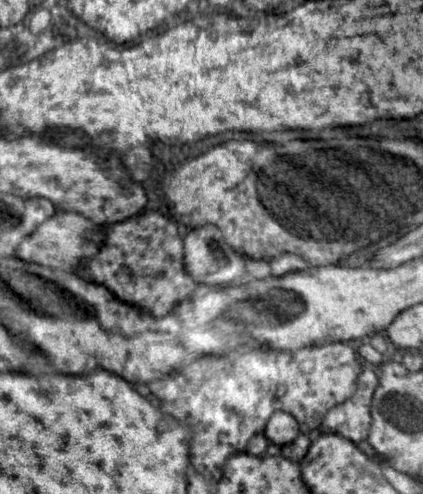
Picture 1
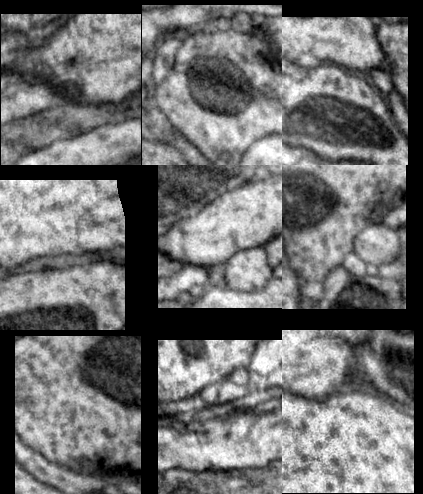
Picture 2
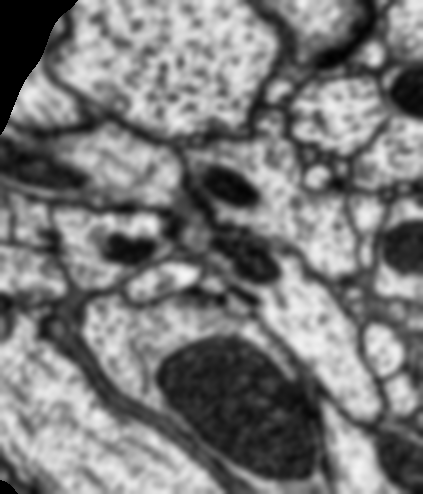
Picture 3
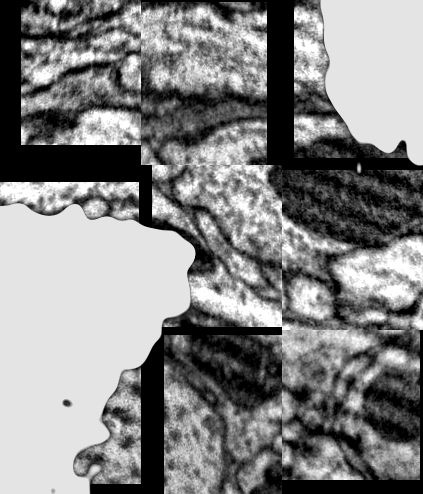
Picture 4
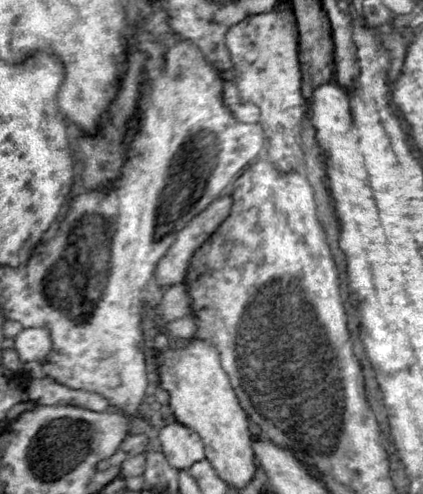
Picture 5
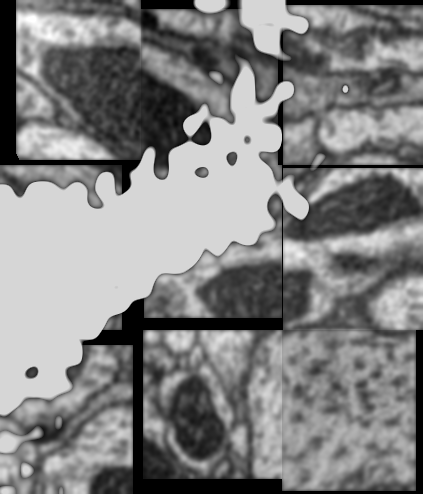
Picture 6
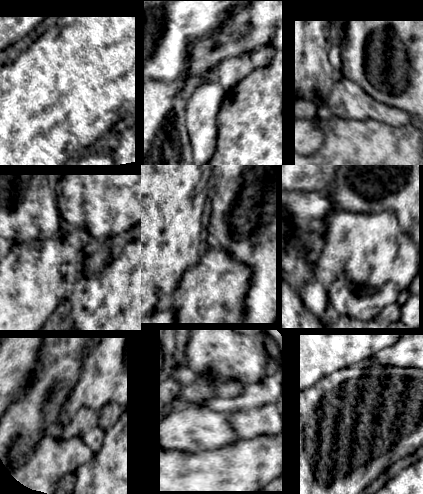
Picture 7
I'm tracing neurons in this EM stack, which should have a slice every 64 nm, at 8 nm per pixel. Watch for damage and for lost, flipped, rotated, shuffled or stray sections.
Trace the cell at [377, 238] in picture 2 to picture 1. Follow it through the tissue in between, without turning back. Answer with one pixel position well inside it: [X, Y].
[280, 429]

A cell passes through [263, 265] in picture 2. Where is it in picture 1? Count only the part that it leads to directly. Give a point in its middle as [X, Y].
[419, 325]

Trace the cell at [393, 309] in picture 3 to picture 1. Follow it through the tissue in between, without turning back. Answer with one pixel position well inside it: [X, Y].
[414, 361]

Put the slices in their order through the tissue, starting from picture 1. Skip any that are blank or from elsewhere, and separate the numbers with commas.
1, 3, 7, 5, 4, 6, 2

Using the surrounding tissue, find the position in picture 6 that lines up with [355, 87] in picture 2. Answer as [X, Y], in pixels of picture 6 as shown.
[341, 175]

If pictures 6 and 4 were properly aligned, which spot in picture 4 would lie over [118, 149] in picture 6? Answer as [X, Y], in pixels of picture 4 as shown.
[392, 237]

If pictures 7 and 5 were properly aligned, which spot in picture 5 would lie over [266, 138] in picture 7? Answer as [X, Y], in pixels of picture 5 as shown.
[264, 256]

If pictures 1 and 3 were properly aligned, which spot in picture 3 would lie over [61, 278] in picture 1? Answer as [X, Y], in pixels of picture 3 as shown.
[53, 197]

